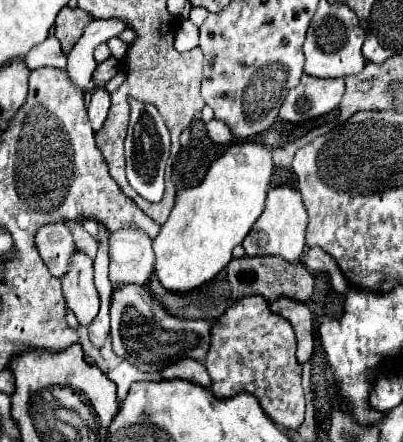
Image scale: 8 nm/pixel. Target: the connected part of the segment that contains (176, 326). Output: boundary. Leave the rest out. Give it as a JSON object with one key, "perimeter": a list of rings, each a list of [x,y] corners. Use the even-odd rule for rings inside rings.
{"perimeter":[[[120,284],[112,294],[110,316],[114,352],[120,358],[126,358],[140,372],[160,372],[162,368],[184,356],[204,360],[210,348],[210,322],[170,316],[146,286]]]}

